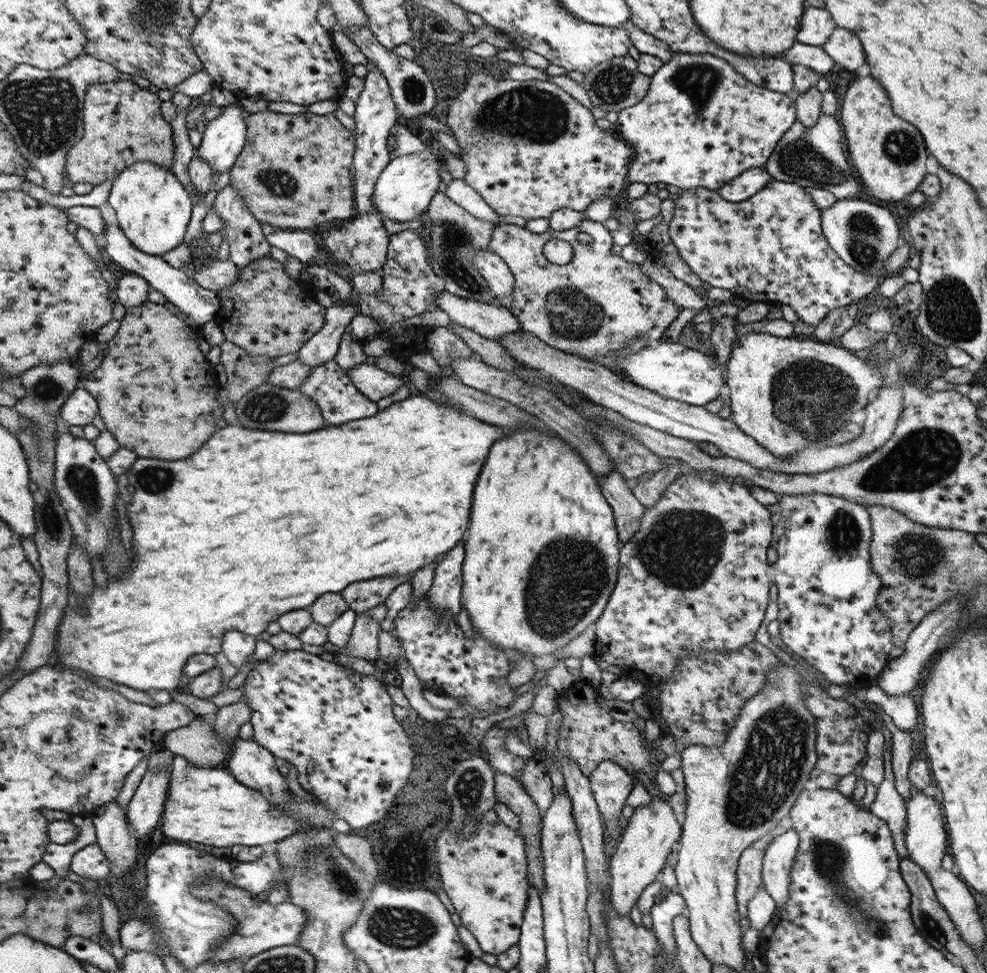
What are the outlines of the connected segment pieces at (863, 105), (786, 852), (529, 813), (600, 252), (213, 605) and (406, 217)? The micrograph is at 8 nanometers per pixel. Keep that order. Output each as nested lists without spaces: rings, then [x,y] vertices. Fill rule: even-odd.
[[[857,78],[845,92],[840,110],[842,128],[853,165],[862,185],[878,200],[898,202],[908,198],[926,179],[926,144],[920,132],[892,114],[890,98],[874,78]]]
[[[792,826],[771,840],[765,850],[763,885],[776,901],[778,909],[788,902],[791,868],[798,847],[799,834]]]
[[[496,771],[494,782],[496,801],[506,805],[520,819],[518,834],[525,840],[528,882],[530,882],[530,888],[536,887],[541,896],[545,889],[541,851],[543,815],[515,777]]]
[[[592,220],[582,221],[574,228],[558,231],[549,228],[542,234],[534,234],[526,227],[514,224],[498,224],[494,227],[487,250],[497,254],[511,270],[515,278],[513,288],[514,300],[510,304],[509,311],[520,322],[521,330],[535,334],[546,344],[563,350],[571,355],[581,358],[594,358],[599,354],[607,354],[611,350],[626,348],[629,342],[637,336],[643,336],[649,340],[649,344],[658,344],[656,340],[664,334],[664,330],[670,326],[670,322],[676,320],[678,306],[668,298],[667,292],[661,284],[654,282],[637,263],[626,264],[621,255],[610,252],[612,236],[604,228],[604,223]],[[580,232],[588,233],[594,241],[591,245],[581,245],[576,236]],[[552,238],[558,238],[570,243],[573,248],[573,257],[568,264],[552,264],[543,253],[543,246]]]
[[[409,396],[405,400],[400,402],[393,402],[389,407],[380,410],[378,414],[374,416],[363,418],[360,420],[348,422],[344,425],[327,425],[326,427],[315,430],[314,432],[308,432],[306,434],[294,434],[294,433],[282,433],[274,432],[270,430],[254,430],[248,427],[244,427],[238,423],[229,424],[224,428],[218,428],[216,432],[212,433],[212,436],[199,448],[195,453],[192,453],[190,457],[184,458],[184,460],[170,460],[168,459],[154,459],[154,458],[139,458],[132,465],[130,471],[126,471],[126,475],[129,482],[130,494],[132,496],[132,504],[128,504],[128,520],[132,524],[132,530],[134,530],[134,562],[132,562],[132,568],[128,572],[128,576],[122,576],[120,580],[112,580],[106,590],[100,590],[100,588],[94,588],[92,596],[88,596],[84,600],[84,614],[72,614],[66,616],[62,620],[62,626],[60,626],[60,636],[58,636],[58,646],[56,651],[52,653],[50,660],[50,666],[54,663],[62,664],[67,668],[78,669],[91,674],[99,678],[100,680],[108,683],[124,684],[124,686],[130,686],[130,688],[137,688],[143,691],[155,691],[155,690],[172,690],[177,687],[180,682],[180,676],[183,675],[184,666],[186,662],[196,654],[208,654],[216,655],[222,652],[223,634],[227,630],[239,630],[244,634],[251,634],[252,636],[258,636],[262,634],[270,622],[278,621],[284,613],[290,613],[298,608],[309,608],[308,604],[314,604],[324,594],[328,593],[340,593],[342,590],[347,589],[349,585],[353,583],[369,580],[370,578],[378,578],[380,576],[407,576],[407,574],[416,573],[430,563],[436,563],[440,561],[442,556],[452,551],[452,548],[458,545],[458,542],[465,537],[466,530],[468,530],[468,518],[470,518],[470,508],[472,508],[472,492],[474,492],[474,484],[480,476],[480,470],[486,462],[486,456],[490,452],[490,446],[504,438],[508,434],[500,427],[495,427],[490,423],[482,422],[480,419],[469,415],[467,411],[463,411],[458,407],[452,405],[441,405],[436,401],[428,399],[423,396]]]
[[[430,144],[424,152],[402,155],[391,162],[380,174],[378,184],[375,186],[374,203],[381,216],[390,218],[392,222],[410,222],[421,216],[427,210],[432,197],[438,192],[440,182],[440,167],[443,160],[437,154],[435,145]]]

